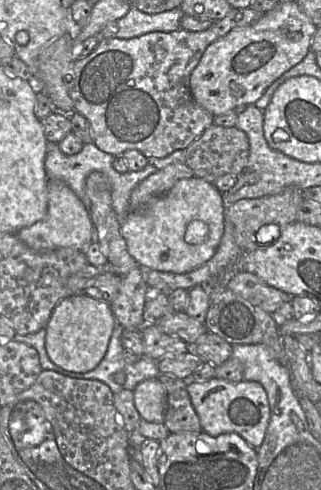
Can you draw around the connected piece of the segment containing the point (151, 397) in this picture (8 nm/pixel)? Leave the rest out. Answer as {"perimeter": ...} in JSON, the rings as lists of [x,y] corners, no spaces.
{"perimeter":[[[157,379],[139,383],[133,391],[134,405],[140,417],[147,422],[163,423],[167,409],[167,393]]]}

